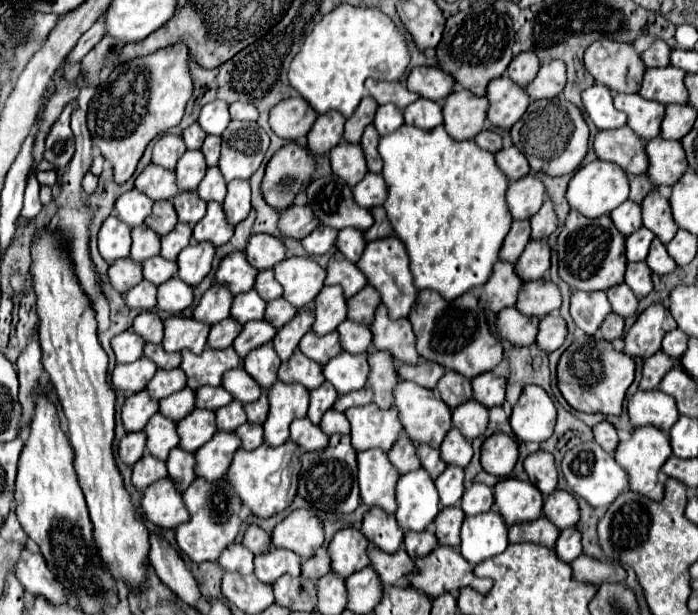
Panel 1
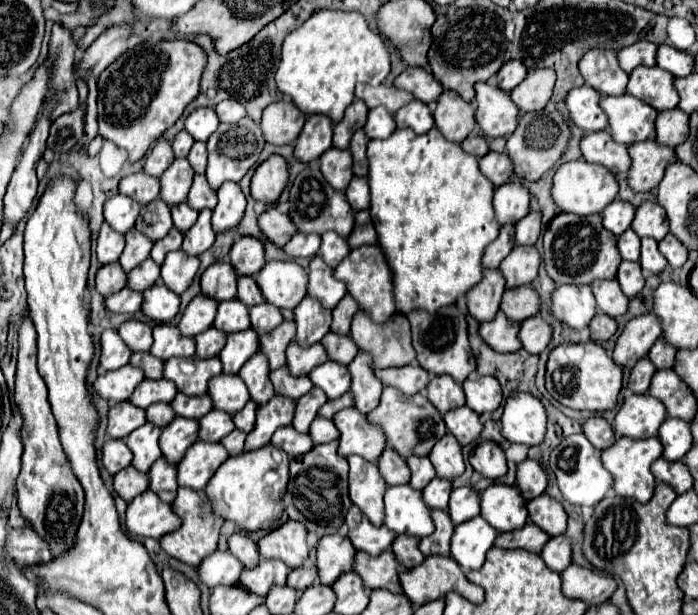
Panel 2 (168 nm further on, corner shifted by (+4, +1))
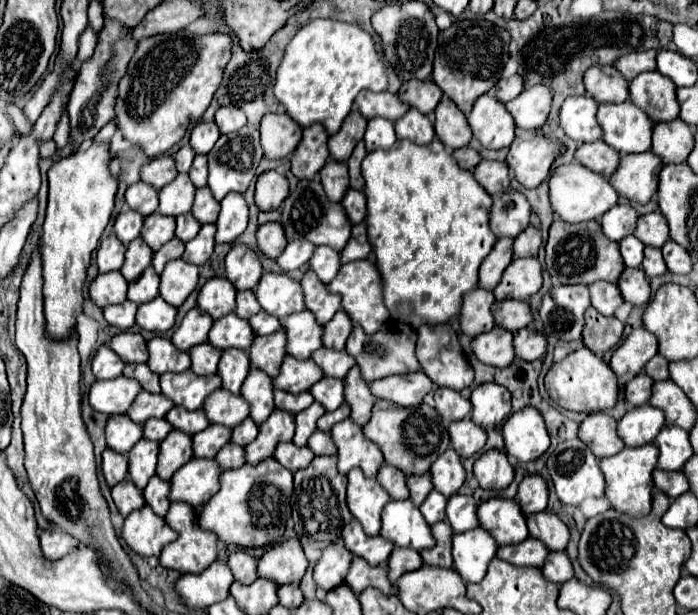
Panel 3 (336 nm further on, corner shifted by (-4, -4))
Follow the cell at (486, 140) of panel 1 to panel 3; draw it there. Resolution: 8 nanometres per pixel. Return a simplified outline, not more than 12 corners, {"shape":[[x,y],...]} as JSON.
{"shape":[[471,147],[453,151],[459,167],[475,169],[481,155]]}

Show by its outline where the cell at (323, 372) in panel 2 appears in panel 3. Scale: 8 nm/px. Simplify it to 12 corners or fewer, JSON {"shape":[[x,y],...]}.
{"shape":[[323,377],[309,391],[327,411],[343,403],[343,379]]}

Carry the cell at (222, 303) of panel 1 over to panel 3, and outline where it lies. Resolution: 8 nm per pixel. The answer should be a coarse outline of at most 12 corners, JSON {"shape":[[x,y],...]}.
{"shape":[[195,307],[171,341],[177,349],[207,341],[213,325],[211,315]]}

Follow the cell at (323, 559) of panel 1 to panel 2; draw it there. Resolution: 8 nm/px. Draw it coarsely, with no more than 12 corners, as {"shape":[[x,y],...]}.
{"shape":[[313,566],[295,568],[287,586],[303,592],[317,578]]}

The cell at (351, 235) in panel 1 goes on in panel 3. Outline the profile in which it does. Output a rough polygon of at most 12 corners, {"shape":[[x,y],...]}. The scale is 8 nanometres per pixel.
{"shape":[[317,247],[309,267],[323,283],[335,279],[339,251]]}

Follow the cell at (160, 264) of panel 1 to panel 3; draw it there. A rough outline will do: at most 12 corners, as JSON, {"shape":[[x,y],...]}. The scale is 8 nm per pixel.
{"shape":[[147,267],[129,283],[127,299],[137,305],[159,295],[159,275]]}

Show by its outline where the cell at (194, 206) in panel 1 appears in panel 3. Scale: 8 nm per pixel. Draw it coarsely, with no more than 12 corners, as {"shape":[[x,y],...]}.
{"shape":[[191,213],[177,217],[175,235],[191,241],[201,229]]}

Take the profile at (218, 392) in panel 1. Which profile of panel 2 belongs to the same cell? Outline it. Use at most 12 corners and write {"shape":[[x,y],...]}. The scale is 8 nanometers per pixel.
{"shape":[[183,396],[173,398],[175,416],[203,418],[211,408],[211,398]]}

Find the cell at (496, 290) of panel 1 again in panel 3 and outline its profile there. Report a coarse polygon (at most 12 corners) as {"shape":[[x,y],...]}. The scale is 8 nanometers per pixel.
{"shape":[[493,291],[463,295],[461,329],[477,337],[495,327]]}

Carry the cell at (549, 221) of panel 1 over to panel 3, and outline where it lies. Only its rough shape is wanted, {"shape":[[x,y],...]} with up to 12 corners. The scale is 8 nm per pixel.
{"shape":[[529,225],[513,243],[515,257],[535,257],[543,239]]}

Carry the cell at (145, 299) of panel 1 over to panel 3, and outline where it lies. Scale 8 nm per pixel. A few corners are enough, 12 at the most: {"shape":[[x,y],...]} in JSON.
{"shape":[[133,301],[103,309],[109,325],[129,329],[135,323]]}

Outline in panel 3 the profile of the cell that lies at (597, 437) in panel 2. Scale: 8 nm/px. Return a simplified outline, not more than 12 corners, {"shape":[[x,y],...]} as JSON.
{"shape":[[591,413],[579,427],[579,439],[597,459],[625,445],[617,421]]}

